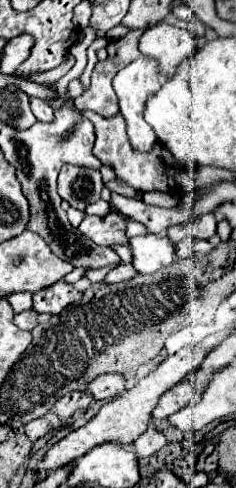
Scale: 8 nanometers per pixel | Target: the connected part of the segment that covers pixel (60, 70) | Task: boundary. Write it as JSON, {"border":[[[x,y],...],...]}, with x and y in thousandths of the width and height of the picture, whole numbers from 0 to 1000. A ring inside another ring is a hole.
{"border":[[[284,113],[284,121],[250,137],[233,137],[216,145],[191,145],[191,150],[157,150],[157,154],[131,158],[131,166],[140,170],[174,170],[174,174],[225,174],[225,170],[242,170],[309,137],[309,129],[318,129],[309,113]]]}

